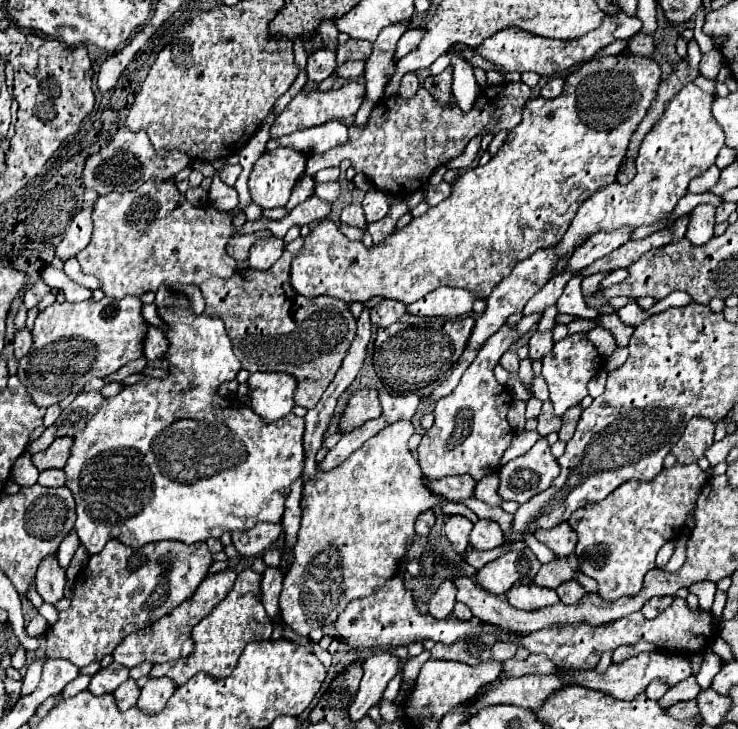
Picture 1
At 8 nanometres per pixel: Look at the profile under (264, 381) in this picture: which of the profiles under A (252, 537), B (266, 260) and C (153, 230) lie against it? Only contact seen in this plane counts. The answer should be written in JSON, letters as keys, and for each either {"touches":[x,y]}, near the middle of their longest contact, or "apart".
{"A":"apart","B":"apart","C":"apart"}

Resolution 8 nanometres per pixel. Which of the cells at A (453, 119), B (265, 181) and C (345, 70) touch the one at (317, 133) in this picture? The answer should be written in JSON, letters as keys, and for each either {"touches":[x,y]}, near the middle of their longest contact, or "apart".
{"A":{"touches":[337,144]},"B":{"touches":[291,147]},"C":"apart"}

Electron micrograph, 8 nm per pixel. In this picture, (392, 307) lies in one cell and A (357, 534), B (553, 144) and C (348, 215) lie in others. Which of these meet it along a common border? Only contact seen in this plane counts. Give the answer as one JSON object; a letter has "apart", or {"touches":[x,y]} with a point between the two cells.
{"A":{"touches":[369,318]},"B":{"touches":[396,300]},"C":"apart"}

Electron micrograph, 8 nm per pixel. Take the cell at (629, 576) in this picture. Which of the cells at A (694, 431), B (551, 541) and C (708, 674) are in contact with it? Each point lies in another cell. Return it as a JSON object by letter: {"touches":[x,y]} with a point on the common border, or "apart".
{"A":{"touches":[686,463]},"B":{"touches":[574,534]},"C":"apart"}

